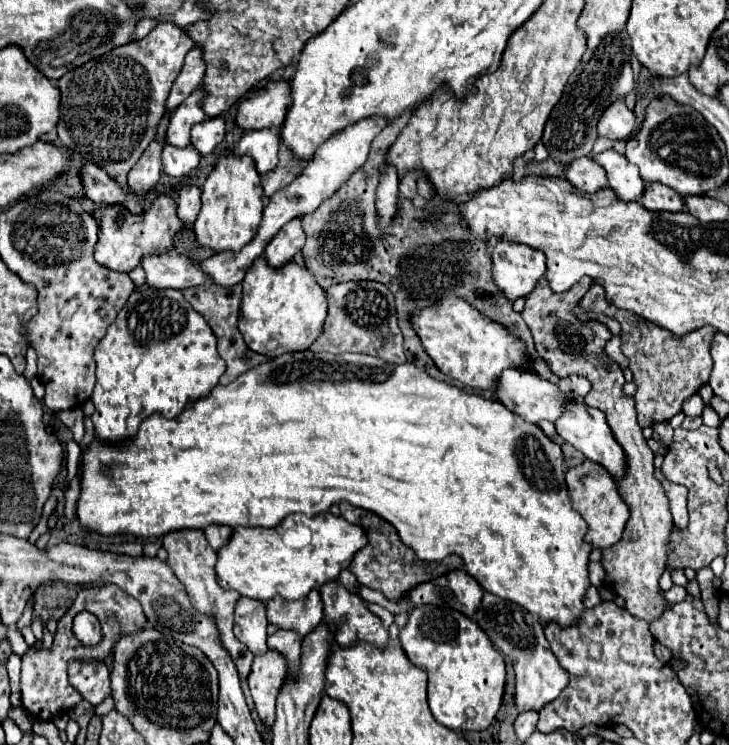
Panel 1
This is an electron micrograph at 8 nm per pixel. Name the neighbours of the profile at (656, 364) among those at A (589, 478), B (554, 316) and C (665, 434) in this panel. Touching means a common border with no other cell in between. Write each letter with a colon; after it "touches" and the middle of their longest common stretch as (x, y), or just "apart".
A: apart
B: touches (636, 414)
C: touches (659, 422)

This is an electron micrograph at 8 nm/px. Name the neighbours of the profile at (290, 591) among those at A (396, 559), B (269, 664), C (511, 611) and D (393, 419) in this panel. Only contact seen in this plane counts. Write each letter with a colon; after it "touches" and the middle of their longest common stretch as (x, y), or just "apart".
A: touches (364, 536)
B: apart
C: apart
D: touches (264, 526)

